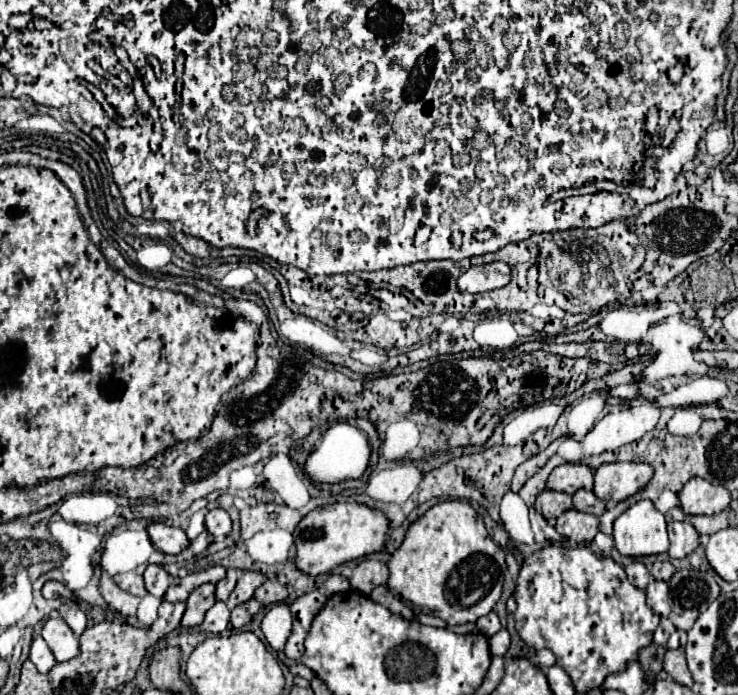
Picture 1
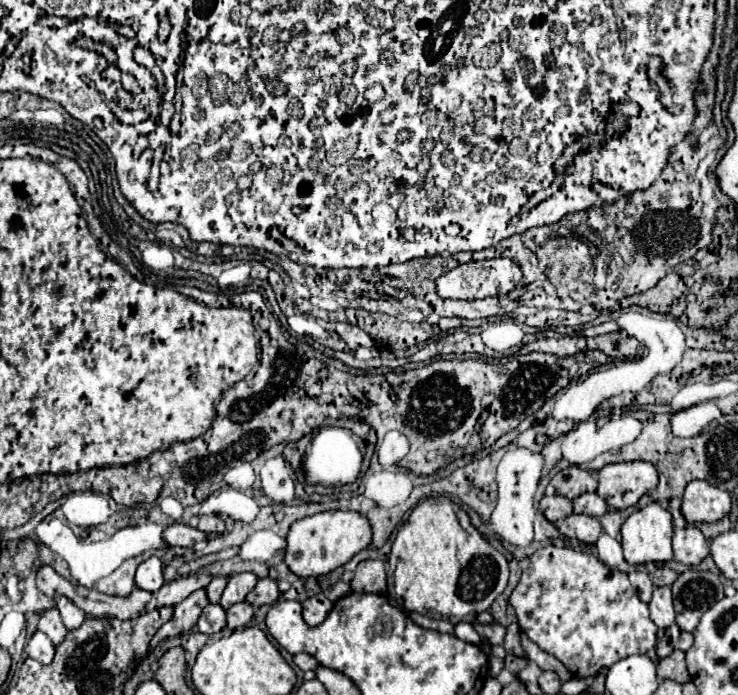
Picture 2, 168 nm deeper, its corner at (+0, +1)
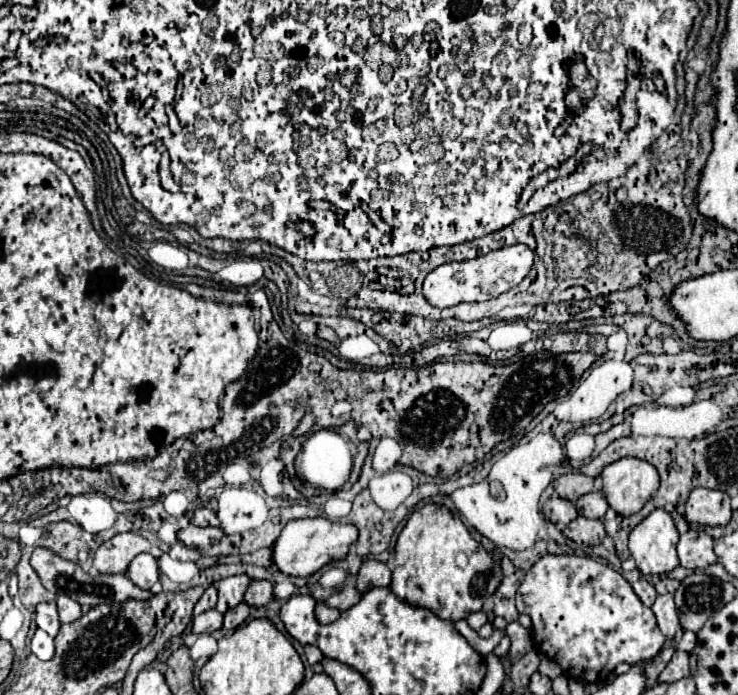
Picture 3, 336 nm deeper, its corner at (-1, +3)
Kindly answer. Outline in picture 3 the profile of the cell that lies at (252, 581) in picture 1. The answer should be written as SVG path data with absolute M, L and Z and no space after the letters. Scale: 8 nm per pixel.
M235 575L235 577L225 577L219 581L217 591L219 591L219 599L215 609L219 613L225 613L227 609L239 605L243 601L243 593L249 587L251 579L247 575Z

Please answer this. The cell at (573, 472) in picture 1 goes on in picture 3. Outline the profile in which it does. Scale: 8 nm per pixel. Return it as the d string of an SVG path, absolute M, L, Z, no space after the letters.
M583 473L561 475L559 479L553 481L553 487L561 499L575 503L581 495L587 495L593 491L593 477L587 477Z

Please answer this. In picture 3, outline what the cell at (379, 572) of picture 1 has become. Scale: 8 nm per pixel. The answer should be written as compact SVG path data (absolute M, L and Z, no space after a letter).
M373 559L363 561L357 575L357 589L361 593L367 593L373 587L389 587L389 585L391 585L391 569L385 563Z

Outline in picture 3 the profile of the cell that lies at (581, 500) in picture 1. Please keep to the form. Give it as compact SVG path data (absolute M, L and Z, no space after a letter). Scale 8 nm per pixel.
M589 493L589 495L583 495L581 499L577 499L575 507L577 507L579 515L583 515L587 519L603 519L609 505L601 493Z

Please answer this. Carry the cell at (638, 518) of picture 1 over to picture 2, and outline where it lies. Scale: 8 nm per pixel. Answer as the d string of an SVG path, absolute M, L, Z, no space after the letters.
M656 501L634 511L620 529L624 559L630 565L672 559L672 515Z

